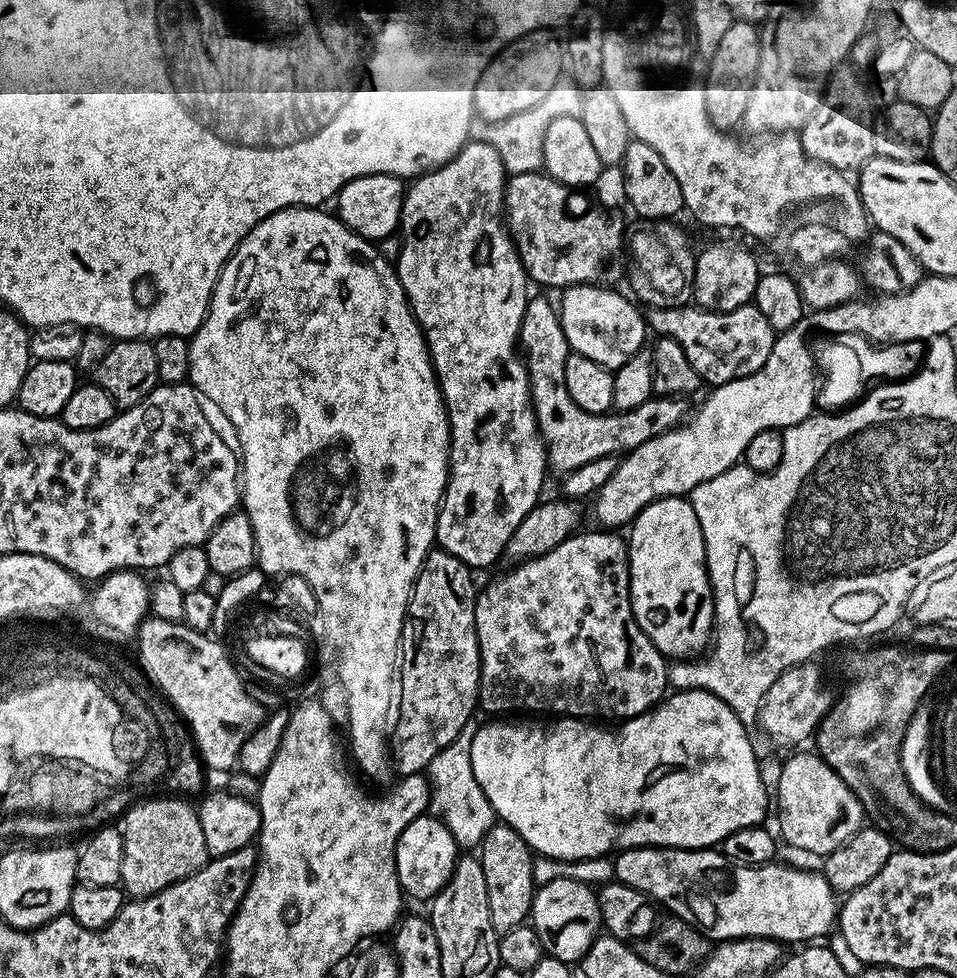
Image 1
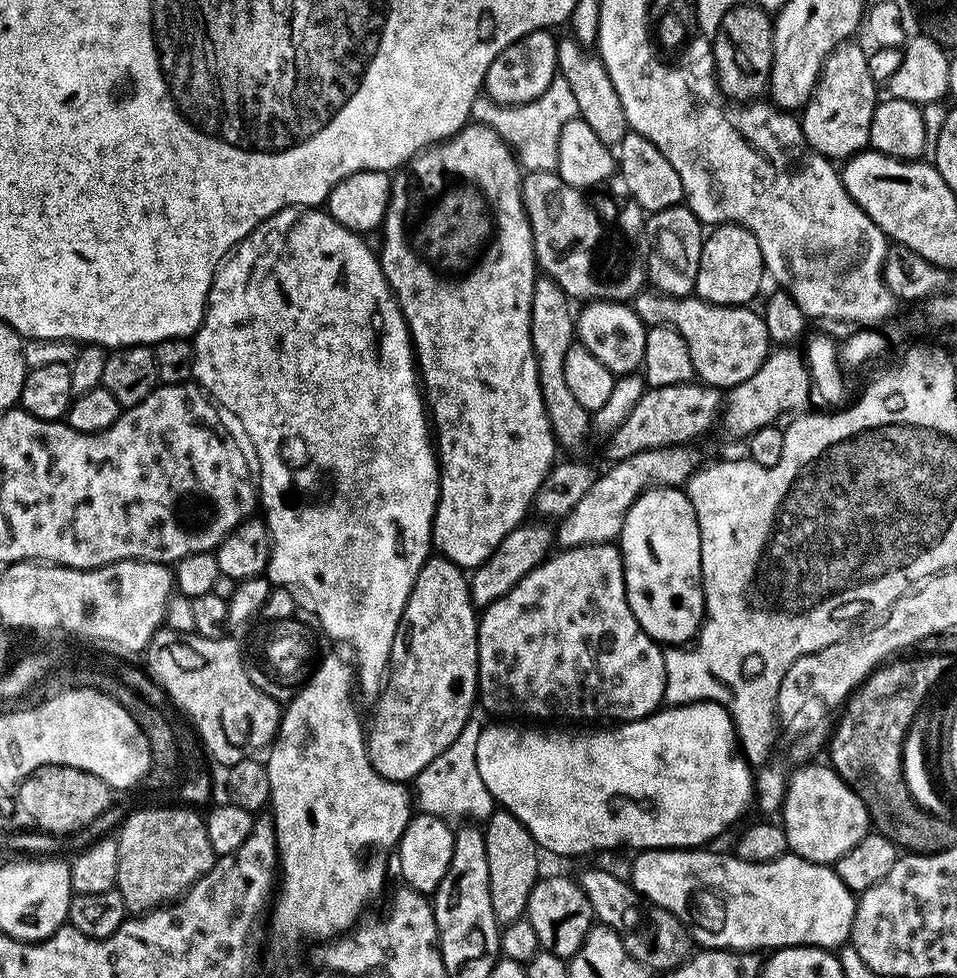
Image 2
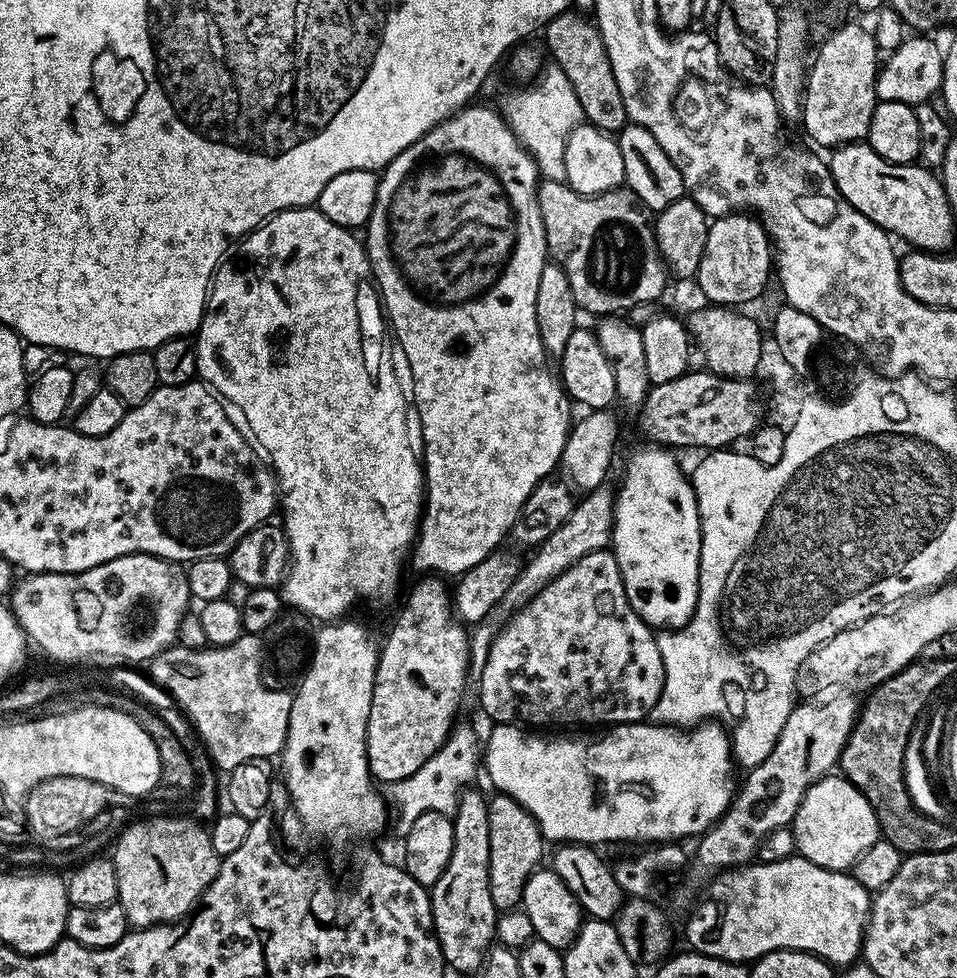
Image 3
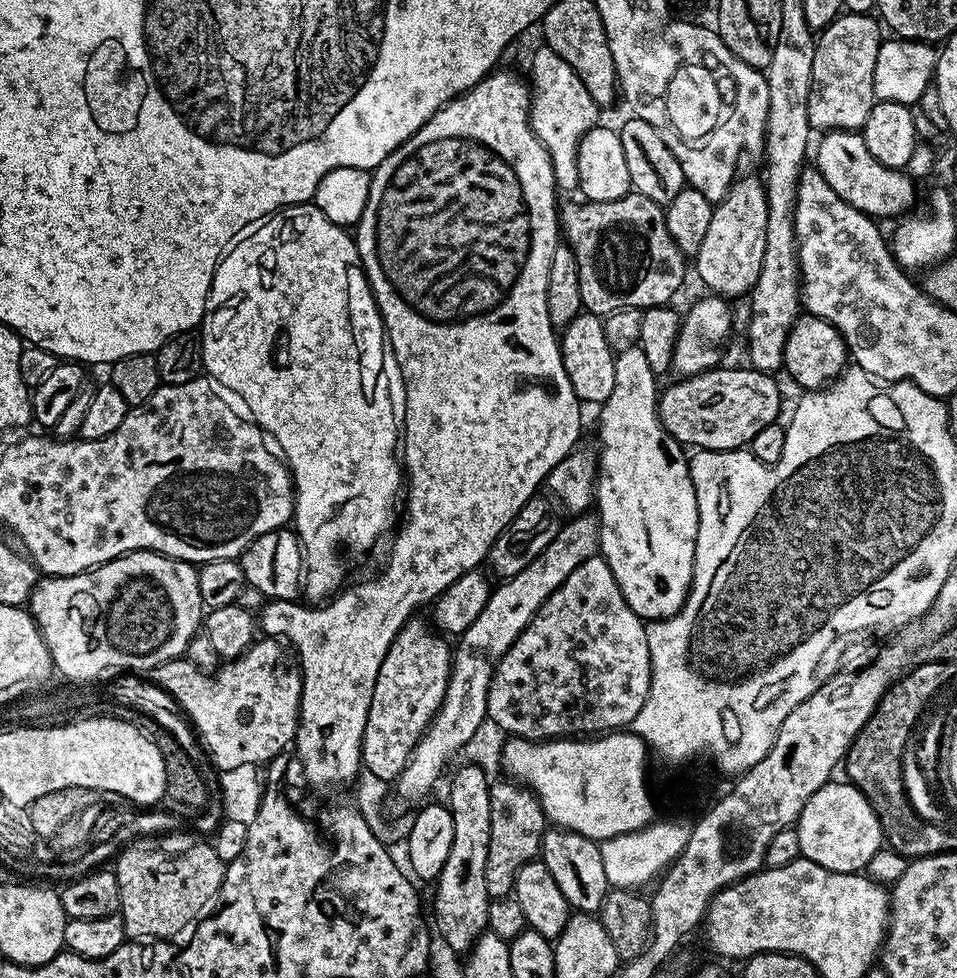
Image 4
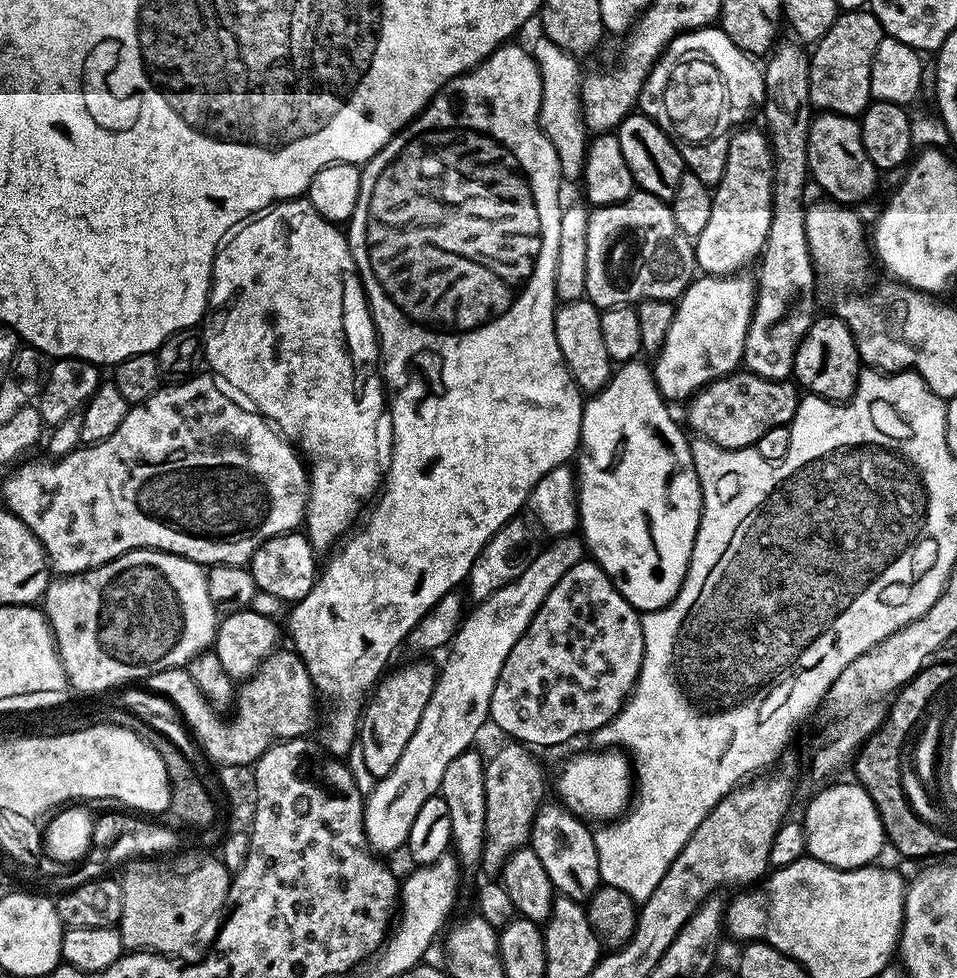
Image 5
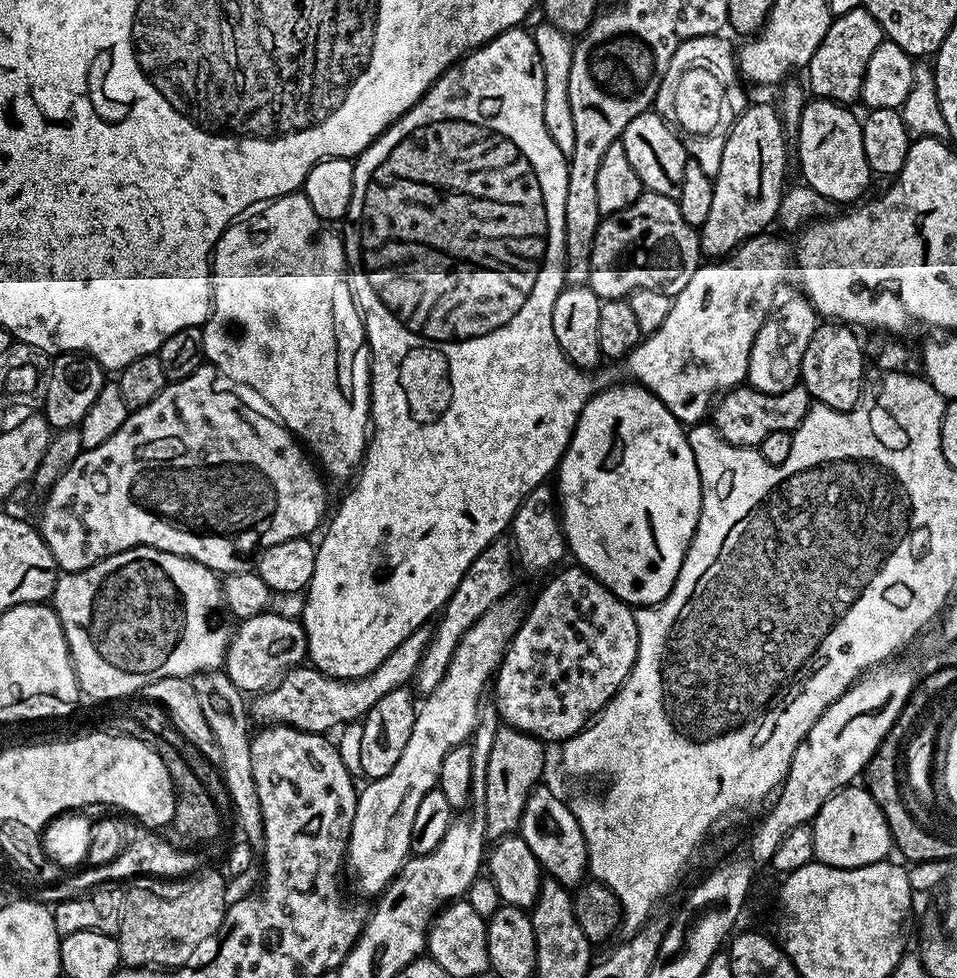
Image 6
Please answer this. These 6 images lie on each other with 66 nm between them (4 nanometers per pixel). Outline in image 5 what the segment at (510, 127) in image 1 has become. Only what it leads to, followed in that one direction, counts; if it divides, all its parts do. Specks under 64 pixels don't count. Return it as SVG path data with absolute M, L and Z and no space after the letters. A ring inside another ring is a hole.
M537 38L530 44L530 51L542 78L540 129L546 138L550 138L558 154L561 177L565 181L579 181L584 172L584 158L590 143L590 134L584 126L584 108L580 104L581 61L571 52L562 50L562 46L543 38Z

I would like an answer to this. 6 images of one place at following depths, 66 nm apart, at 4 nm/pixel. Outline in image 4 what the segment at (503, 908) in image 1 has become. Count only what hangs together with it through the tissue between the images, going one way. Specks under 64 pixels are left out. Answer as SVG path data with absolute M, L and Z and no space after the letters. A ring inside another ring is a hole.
M500 778L490 790L490 854L486 854L486 890L489 897L511 897L514 878L526 862L537 859L544 841L546 817L531 788Z

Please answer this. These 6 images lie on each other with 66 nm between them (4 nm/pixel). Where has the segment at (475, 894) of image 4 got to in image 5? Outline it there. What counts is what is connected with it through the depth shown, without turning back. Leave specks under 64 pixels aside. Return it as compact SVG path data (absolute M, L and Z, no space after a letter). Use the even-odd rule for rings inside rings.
M475 750L458 754L450 766L446 766L446 774L442 774L442 786L439 796L450 806L450 830L454 855L465 869L476 868L482 858L484 849L484 831L486 830L486 782L484 766L486 760Z

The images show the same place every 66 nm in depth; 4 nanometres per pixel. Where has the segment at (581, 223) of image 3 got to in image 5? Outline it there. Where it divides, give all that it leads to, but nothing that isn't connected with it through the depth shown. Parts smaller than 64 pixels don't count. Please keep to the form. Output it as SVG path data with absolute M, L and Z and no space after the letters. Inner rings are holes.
M634 190L621 204L605 204L596 206L588 213L589 229L594 230L595 238L589 239L586 250L586 290L584 295L593 306L603 309L612 308L612 300L624 303L624 296L616 296L612 288L608 288L608 280L604 280L604 248L608 248L608 240L624 228L624 224L632 224L632 228L648 228L648 232L677 232L678 222L674 222L671 203L659 200L654 194L643 190Z

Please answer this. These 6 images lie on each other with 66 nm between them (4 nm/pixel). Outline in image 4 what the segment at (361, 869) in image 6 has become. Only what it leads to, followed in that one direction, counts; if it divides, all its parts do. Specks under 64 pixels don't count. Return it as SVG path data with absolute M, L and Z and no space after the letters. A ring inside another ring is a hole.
M581 514L565 519L558 534L554 534L554 542L550 542L550 546L546 546L546 550L542 550L542 554L538 554L526 570L518 570L518 574L507 577L497 588L495 585L489 591L482 614L478 614L478 618L474 618L474 622L470 622L468 629L455 641L452 669L442 706L428 723L424 737L417 742L408 765L394 781L396 796L402 803L419 805L443 774L448 759L464 749L478 726L488 718L488 691L497 662L532 621L546 598L550 598L550 594L554 594L554 590L558 590L558 586L562 586L562 582L566 582L566 578L570 578L582 562L597 555L599 546L600 521L595 515Z

